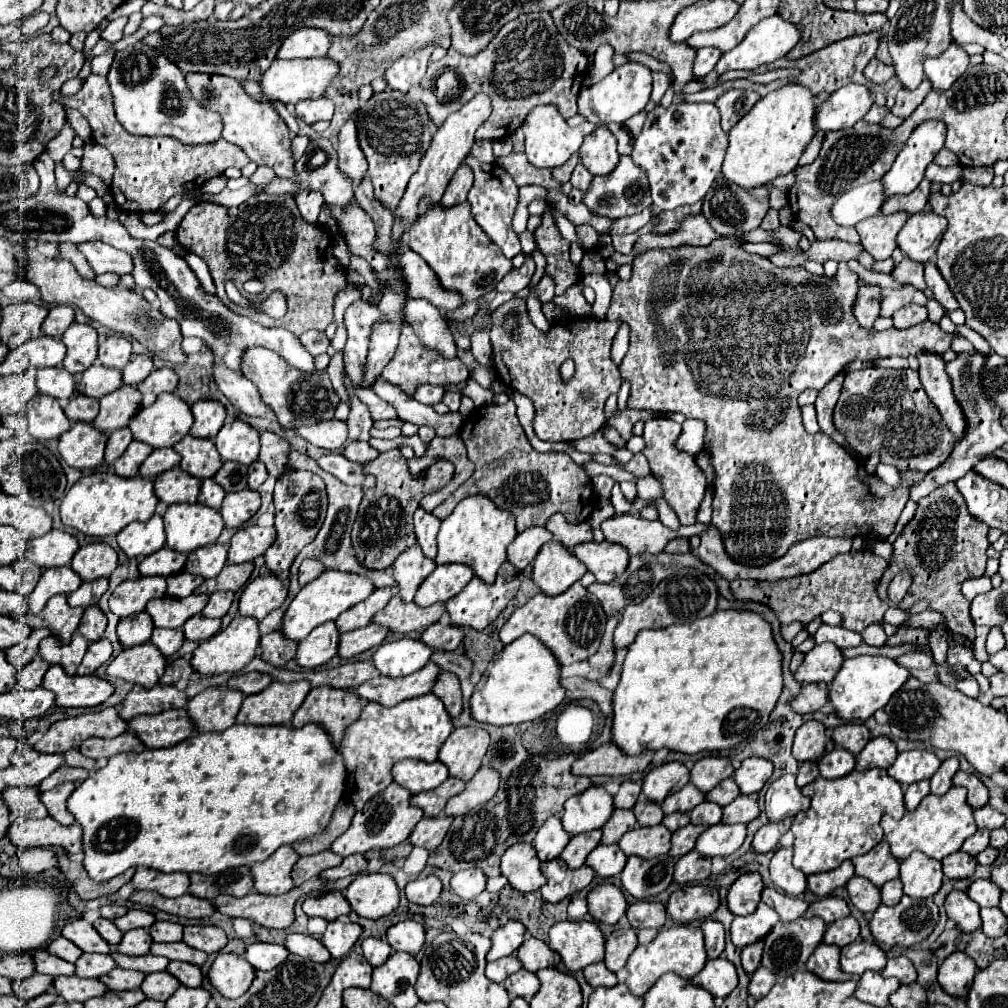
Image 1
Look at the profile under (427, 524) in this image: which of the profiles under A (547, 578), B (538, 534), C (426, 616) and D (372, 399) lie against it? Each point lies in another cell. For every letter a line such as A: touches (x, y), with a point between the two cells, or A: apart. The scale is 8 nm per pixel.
A: apart
B: apart
C: apart
D: apart

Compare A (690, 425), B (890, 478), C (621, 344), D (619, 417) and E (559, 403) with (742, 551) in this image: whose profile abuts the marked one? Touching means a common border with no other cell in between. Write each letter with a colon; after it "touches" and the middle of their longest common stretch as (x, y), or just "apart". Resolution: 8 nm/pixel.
A: touches (705, 431)
B: touches (889, 485)
C: touches (628, 340)
D: touches (643, 409)
E: touches (613, 320)

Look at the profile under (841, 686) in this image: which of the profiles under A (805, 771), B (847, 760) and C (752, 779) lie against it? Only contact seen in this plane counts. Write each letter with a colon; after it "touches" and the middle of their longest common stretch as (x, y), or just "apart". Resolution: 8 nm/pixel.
A: apart
B: apart
C: apart

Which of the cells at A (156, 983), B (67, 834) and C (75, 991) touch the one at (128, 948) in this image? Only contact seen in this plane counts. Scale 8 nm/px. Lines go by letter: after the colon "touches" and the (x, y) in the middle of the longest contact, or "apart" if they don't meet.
A: apart
B: apart
C: apart

